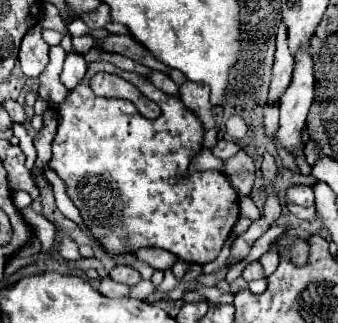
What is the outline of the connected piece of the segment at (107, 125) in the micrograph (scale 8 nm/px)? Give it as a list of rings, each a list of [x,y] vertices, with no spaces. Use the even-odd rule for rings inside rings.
[[[91,63],[85,79],[57,113],[61,119],[49,167],[67,183],[67,193],[87,229],[109,253],[125,255],[139,247],[159,247],[197,265],[219,255],[239,219],[239,195],[221,171],[189,173],[191,159],[201,151],[203,127],[179,97],[165,95],[143,75],[121,71],[113,63]],[[99,71],[131,81],[161,107],[161,115],[151,121],[131,101],[95,97],[89,81]]]

